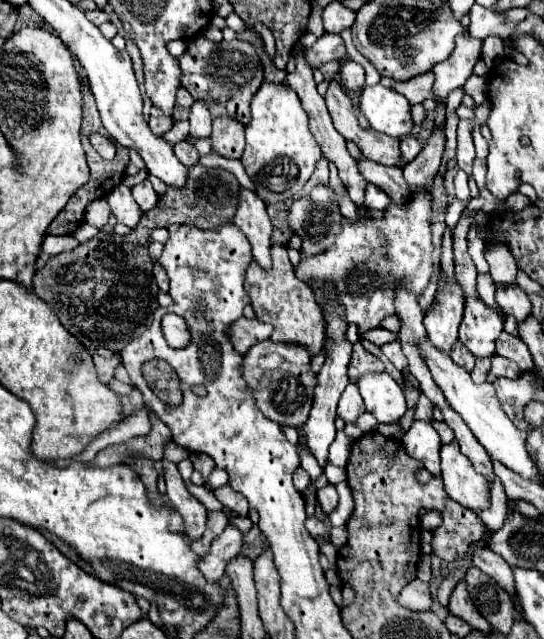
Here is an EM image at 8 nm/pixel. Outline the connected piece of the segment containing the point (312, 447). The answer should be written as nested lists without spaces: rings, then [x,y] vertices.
[[[326,316],[326,336],[328,336],[328,356],[326,356],[326,362],[318,374],[318,386],[314,390],[314,404],[312,404],[312,410],[310,410],[310,418],[308,422],[302,426],[302,442],[306,446],[306,450],[310,454],[314,454],[314,458],[318,460],[318,464],[324,468],[326,462],[328,462],[328,446],[332,444],[334,436],[336,436],[336,428],[334,428],[334,420],[336,420],[336,408],[338,408],[338,402],[340,402],[340,396],[348,384],[348,374],[346,374],[346,368],[348,368],[348,360],[350,360],[350,354],[352,354],[352,344],[346,340],[344,332],[346,332],[346,326],[344,324],[344,318],[340,316]]]

